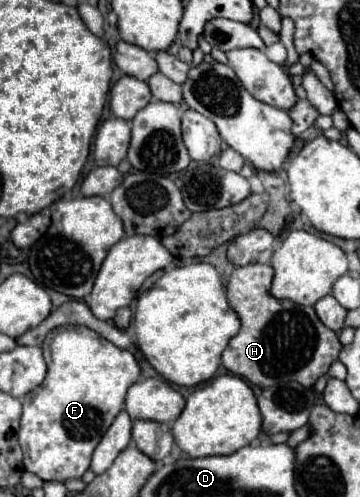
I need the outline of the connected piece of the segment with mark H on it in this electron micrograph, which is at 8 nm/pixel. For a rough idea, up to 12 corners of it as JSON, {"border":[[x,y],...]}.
{"border":[[273,268],[233,270],[241,330],[223,366],[261,388],[311,388],[341,342],[311,306],[269,292]]}

